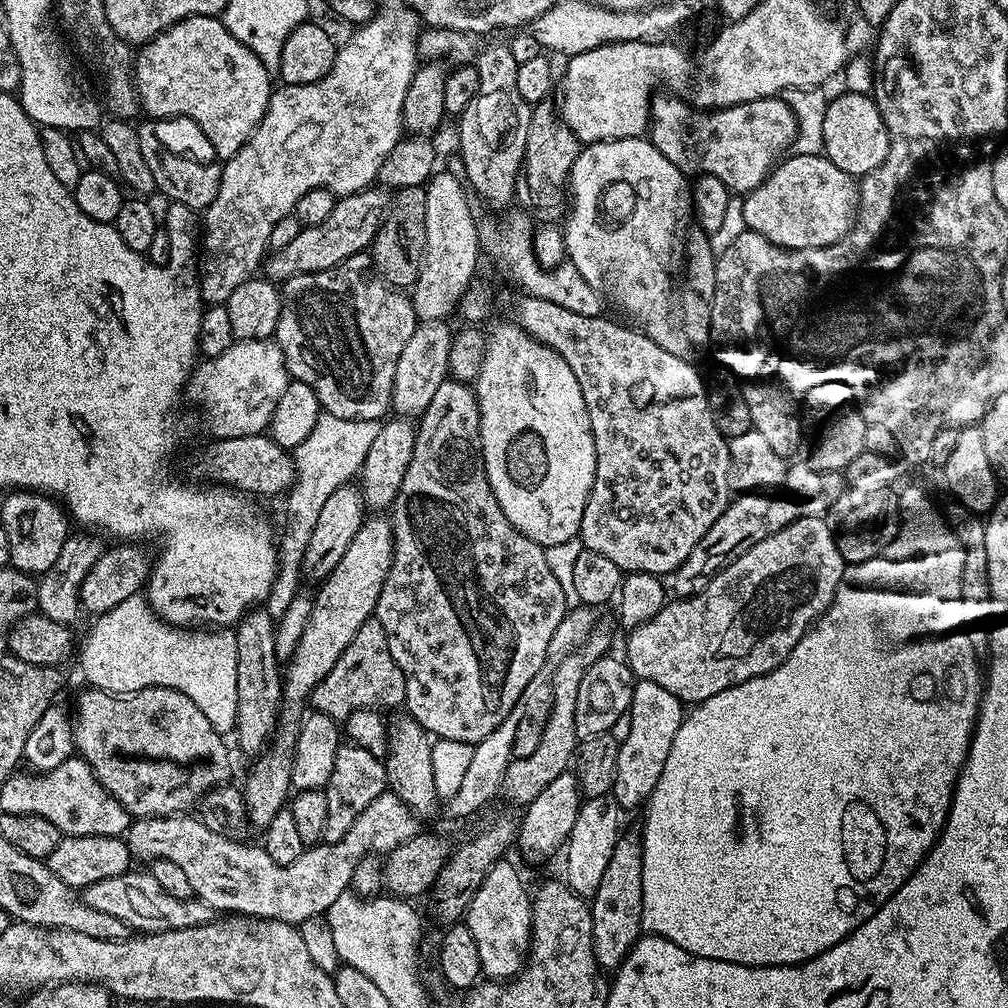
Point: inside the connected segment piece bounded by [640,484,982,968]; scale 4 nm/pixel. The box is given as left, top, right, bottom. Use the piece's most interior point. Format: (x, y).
(791, 806)

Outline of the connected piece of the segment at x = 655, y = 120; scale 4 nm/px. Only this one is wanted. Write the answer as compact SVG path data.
M671 94L653 95L650 105L650 123L646 129L647 139L679 172L689 177L713 176L728 187L729 193L747 194L753 192L778 161L796 143L796 115L782 98L769 98L742 102L729 108L697 110L692 105Z

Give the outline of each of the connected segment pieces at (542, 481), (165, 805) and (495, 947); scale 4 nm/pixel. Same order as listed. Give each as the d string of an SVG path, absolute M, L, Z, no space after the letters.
M496 324L487 333L486 358L482 358L482 370L474 382L474 391L478 410L480 411L480 455L484 457L484 472L488 475L490 490L494 498L498 498L498 506L502 506L502 514L526 538L530 538L541 548L558 546L558 542L566 542L580 535L580 523L592 483L596 477L596 451L594 450L594 434L590 430L590 414L586 414L586 402L582 398L582 390L578 390L578 378L574 378L574 370L562 362L562 358L554 350L550 350L542 342L538 342L530 334L520 329L519 324Z
M91 686L85 687L85 689L85 692L76 700L76 716L74 712L72 739L75 751L78 753L79 759L84 760L92 768L98 782L102 782L102 786L107 792L128 811L129 817L174 816L191 813L195 804L197 807L213 788L219 788L229 779L228 748L224 745L225 737L218 730L214 730L214 726L210 726L206 714L202 714L202 710L198 710L198 706L194 706L194 702L190 702L190 698L186 698L186 694L173 688L147 688L131 694L113 694Z
M502 858L486 874L478 894L470 902L466 913L466 923L470 934L474 934L474 943L478 945L480 971L489 981L507 982L520 975L532 942L532 901L530 892L524 889L524 880L520 872L508 861Z

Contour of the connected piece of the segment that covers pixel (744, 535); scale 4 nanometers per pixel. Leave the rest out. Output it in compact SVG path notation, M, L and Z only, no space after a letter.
M760 490L737 495L736 501L724 513L721 511L717 515L716 520L706 530L706 534L699 537L689 547L684 561L680 563L675 572L671 573L670 588L671 591L672 588L676 591L677 597L683 598L698 594L716 573L722 571L726 565L734 562L742 554L746 554L750 546L762 542L762 538L782 530L787 524L796 520L797 505L783 495L780 495L781 497L772 495L776 494L765 494Z

